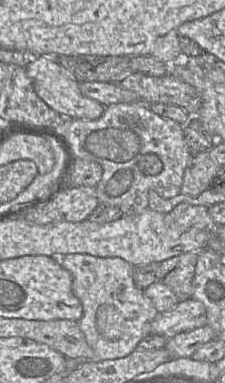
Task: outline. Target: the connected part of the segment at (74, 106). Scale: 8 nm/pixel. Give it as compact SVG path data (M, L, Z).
M31 57L26 65L26 71L39 98L58 113L74 119L90 120L98 119L103 114L105 106L94 99L85 97L80 91L80 83L60 66L56 57Z

